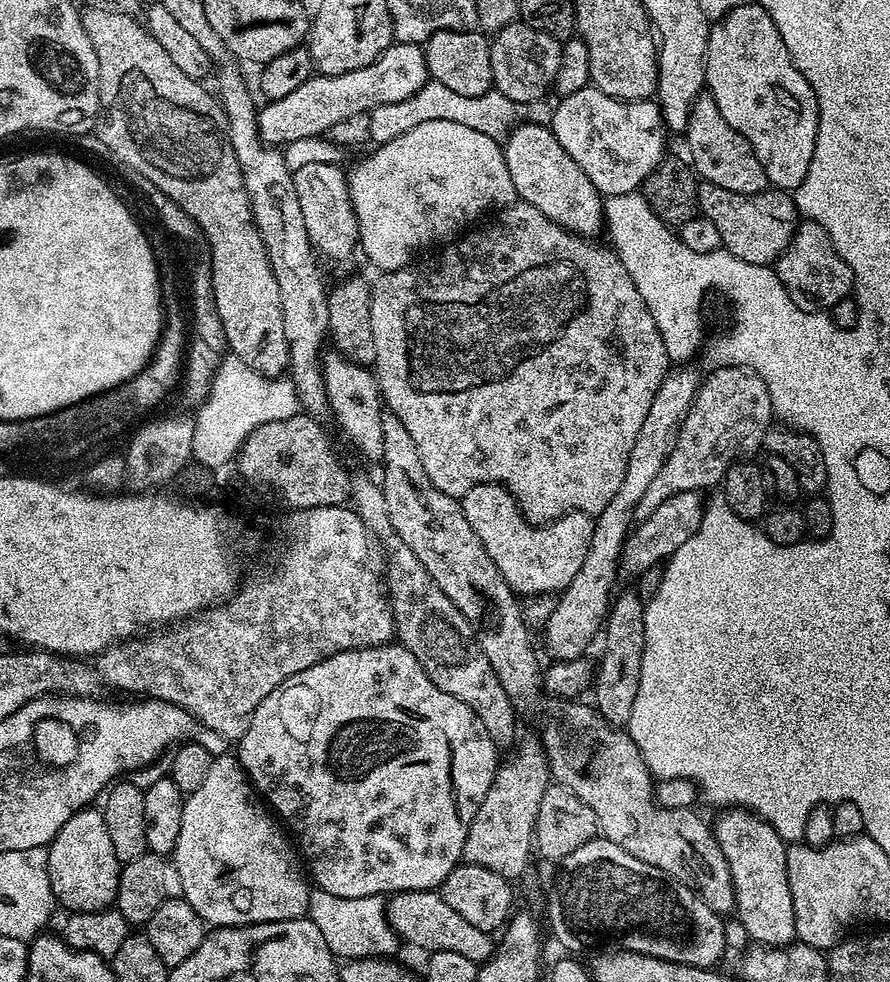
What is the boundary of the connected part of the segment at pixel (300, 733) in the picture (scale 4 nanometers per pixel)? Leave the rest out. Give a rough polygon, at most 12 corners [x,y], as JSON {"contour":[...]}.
{"contour":[[399,642],[286,678],[245,777],[319,891],[439,889],[498,767]]}

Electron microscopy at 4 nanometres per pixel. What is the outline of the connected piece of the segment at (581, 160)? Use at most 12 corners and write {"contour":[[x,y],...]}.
{"contour":[[595,86],[550,127],[601,197],[635,192],[665,159],[655,99]]}

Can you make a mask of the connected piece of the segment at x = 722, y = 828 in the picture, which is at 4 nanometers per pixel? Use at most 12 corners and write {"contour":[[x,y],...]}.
{"contour":[[721,811],[714,831],[760,946],[796,940],[789,845],[755,812]]}

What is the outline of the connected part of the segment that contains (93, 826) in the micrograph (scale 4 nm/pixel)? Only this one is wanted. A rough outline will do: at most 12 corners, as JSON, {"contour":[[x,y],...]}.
{"contour":[[99,807],[47,845],[55,903],[113,907],[121,862]]}

